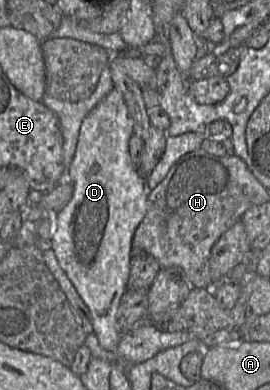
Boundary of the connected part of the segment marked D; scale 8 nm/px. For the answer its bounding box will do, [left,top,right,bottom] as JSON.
[47,87,148,352]

